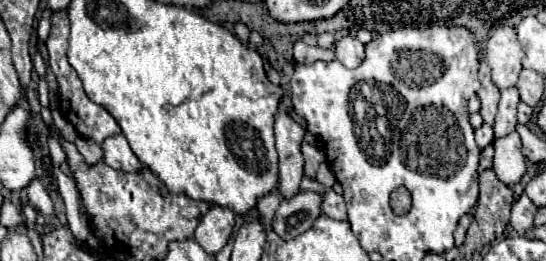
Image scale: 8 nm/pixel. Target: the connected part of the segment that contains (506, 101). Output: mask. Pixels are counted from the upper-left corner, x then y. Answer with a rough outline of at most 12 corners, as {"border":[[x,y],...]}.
{"border":[[516,87],[502,91],[494,135],[508,135],[518,125]]}

